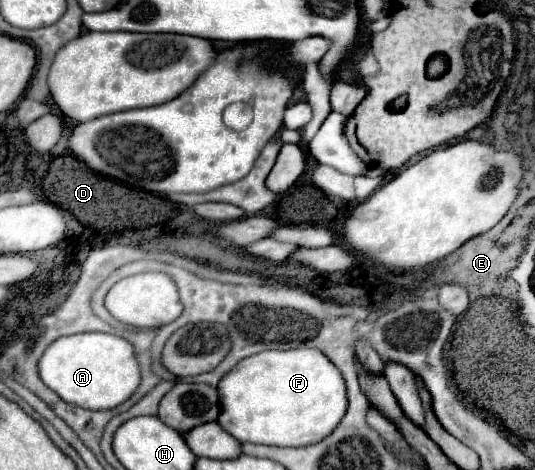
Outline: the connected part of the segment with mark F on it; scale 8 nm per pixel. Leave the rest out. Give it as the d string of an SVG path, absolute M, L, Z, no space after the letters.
M296 348L288 352L260 352L238 362L220 382L220 418L216 422L238 442L270 446L308 446L324 440L342 420L348 398L342 374L316 348Z

